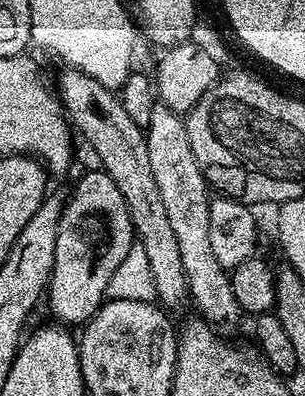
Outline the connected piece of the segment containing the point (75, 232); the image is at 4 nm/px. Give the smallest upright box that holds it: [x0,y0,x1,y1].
[46,171,134,325]

